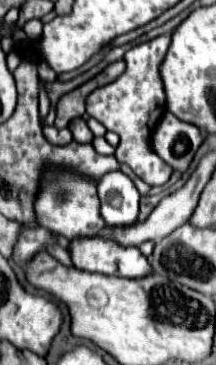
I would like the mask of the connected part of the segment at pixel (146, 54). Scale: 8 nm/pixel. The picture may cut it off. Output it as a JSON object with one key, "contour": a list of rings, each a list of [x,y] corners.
{"contour":[[[170,35],[156,37],[152,41],[140,43],[126,51],[124,61],[126,61],[126,71],[112,83],[98,87],[86,97],[86,113],[94,119],[98,119],[108,131],[118,133],[120,145],[116,147],[116,159],[120,163],[126,163],[132,167],[132,171],[148,185],[164,185],[172,169],[166,165],[156,153],[150,149],[150,135],[160,121],[164,113],[164,85],[160,79],[160,63],[164,61],[164,55],[168,51]]]}

